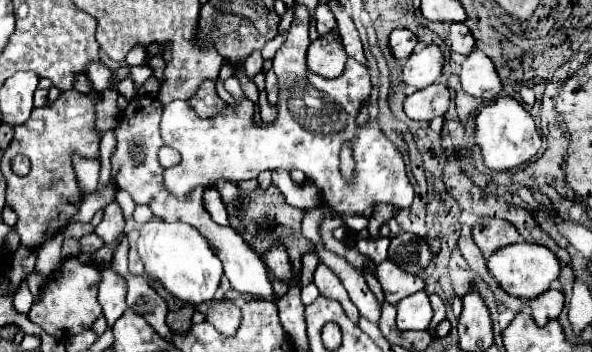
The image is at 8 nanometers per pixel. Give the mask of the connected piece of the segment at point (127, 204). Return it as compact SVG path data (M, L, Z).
M118 191L118 193L116 193L116 201L122 205L124 217L126 217L126 219L130 219L130 217L132 217L132 211L134 211L134 205L136 205L136 203L134 203L134 199L132 199L126 191Z

